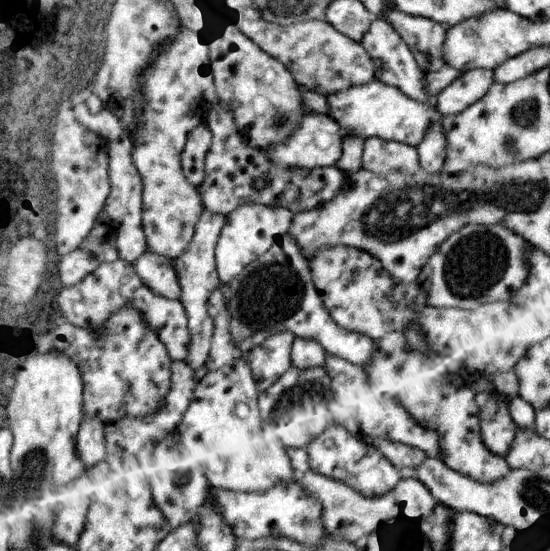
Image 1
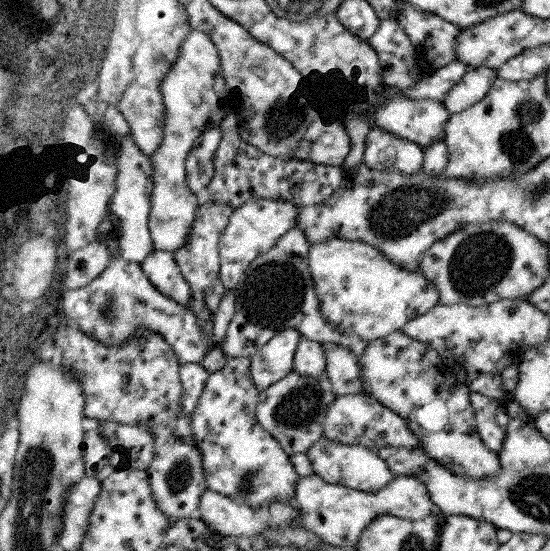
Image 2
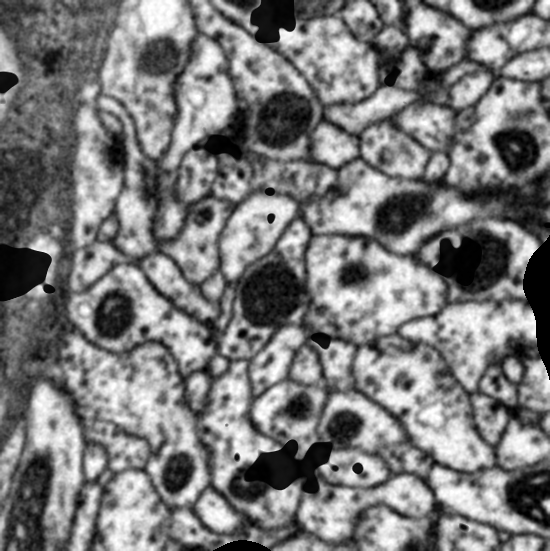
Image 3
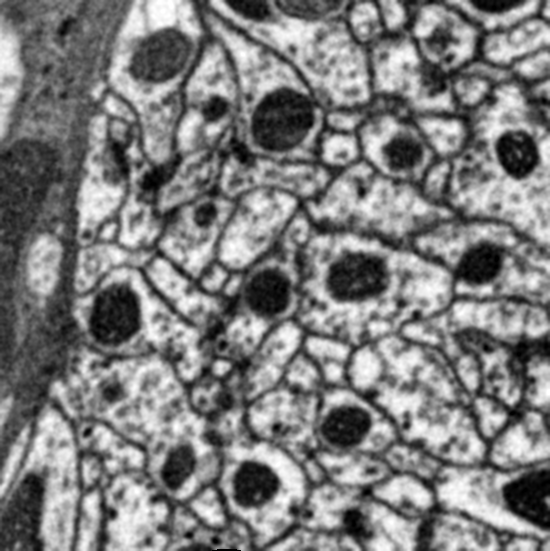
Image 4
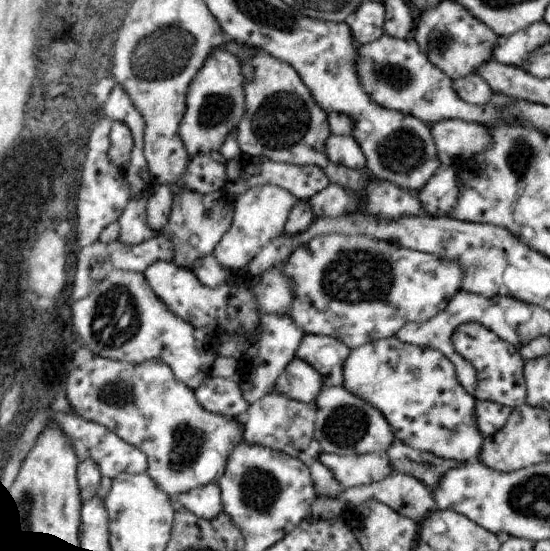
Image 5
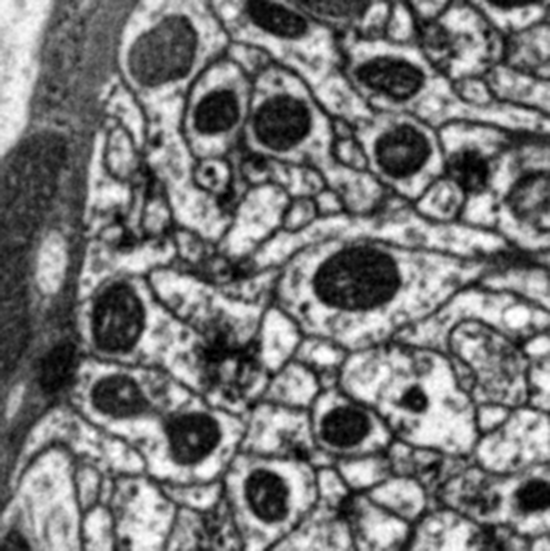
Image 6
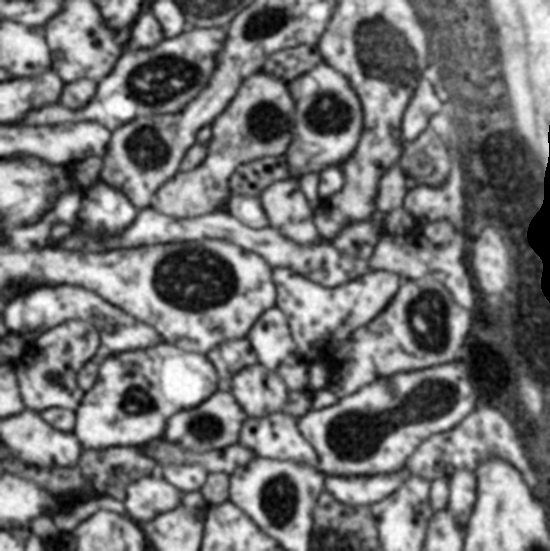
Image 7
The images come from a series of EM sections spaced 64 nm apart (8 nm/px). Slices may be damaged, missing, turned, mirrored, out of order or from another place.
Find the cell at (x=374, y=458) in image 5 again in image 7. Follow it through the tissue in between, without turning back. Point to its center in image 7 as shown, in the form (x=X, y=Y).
(x=189, y=479)

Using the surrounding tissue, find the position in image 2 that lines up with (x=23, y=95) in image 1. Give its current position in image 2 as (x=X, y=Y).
(x=27, y=93)

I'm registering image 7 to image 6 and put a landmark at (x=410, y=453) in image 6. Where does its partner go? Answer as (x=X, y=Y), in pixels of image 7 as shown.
(x=139, y=453)

